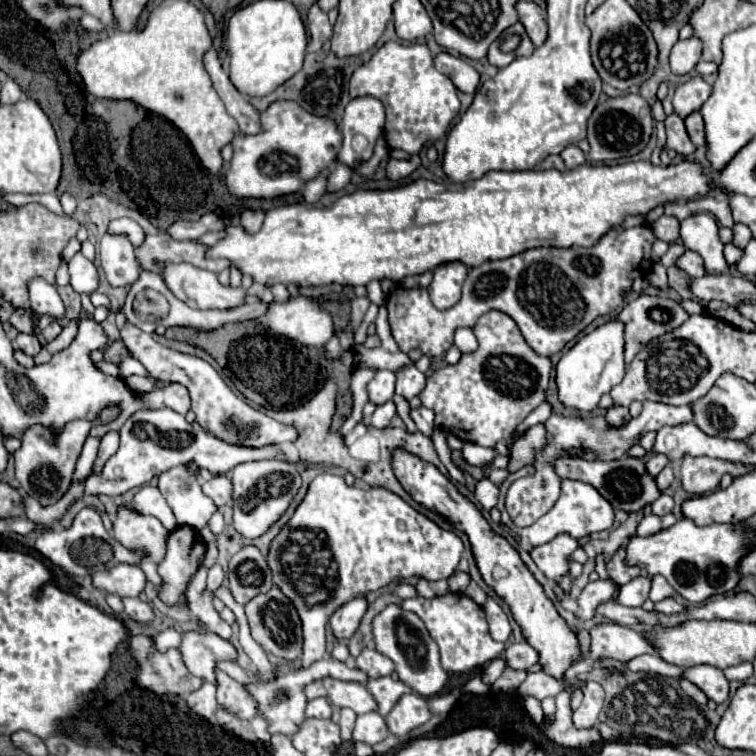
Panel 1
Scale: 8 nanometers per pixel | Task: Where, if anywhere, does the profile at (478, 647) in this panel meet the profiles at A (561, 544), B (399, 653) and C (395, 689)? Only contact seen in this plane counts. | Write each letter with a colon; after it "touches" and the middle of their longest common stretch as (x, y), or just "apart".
A: apart
B: touches (429, 634)
C: apart

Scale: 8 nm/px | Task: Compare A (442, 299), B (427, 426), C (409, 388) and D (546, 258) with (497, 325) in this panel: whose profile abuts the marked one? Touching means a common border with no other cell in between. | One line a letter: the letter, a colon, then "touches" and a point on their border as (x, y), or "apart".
A: apart
B: touches (432, 411)
C: touches (424, 386)
D: touches (518, 329)

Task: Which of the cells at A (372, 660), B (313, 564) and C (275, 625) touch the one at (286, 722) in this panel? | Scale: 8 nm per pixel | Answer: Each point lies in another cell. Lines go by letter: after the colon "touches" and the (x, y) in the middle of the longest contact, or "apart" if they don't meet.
A: touches (361, 670)
B: touches (312, 662)
C: touches (286, 661)

